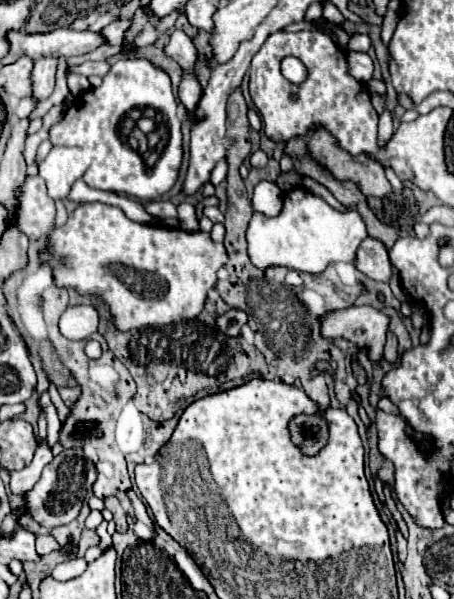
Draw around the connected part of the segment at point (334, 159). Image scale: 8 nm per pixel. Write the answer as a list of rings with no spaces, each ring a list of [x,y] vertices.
[[[320,129],[308,137],[308,151],[322,165],[326,165],[336,179],[356,183],[364,195],[386,197],[392,193],[392,185],[384,175],[384,167],[376,159],[370,159],[364,153],[350,155],[326,129]]]

